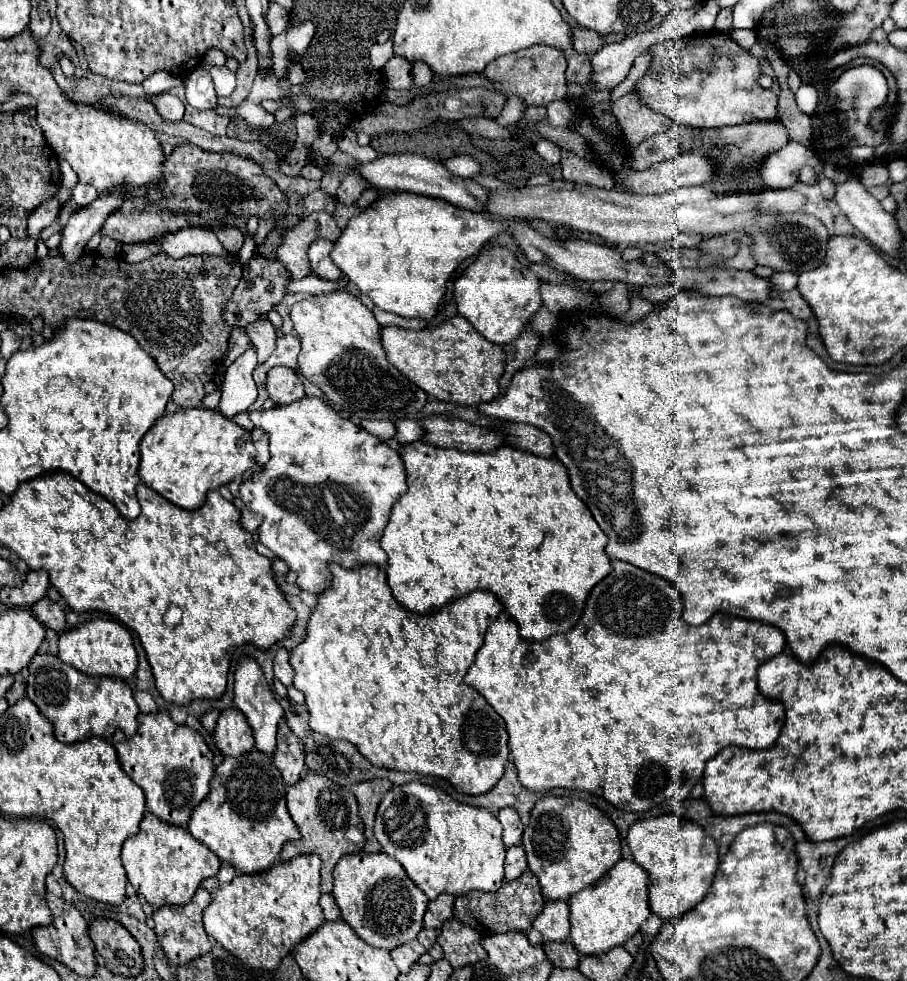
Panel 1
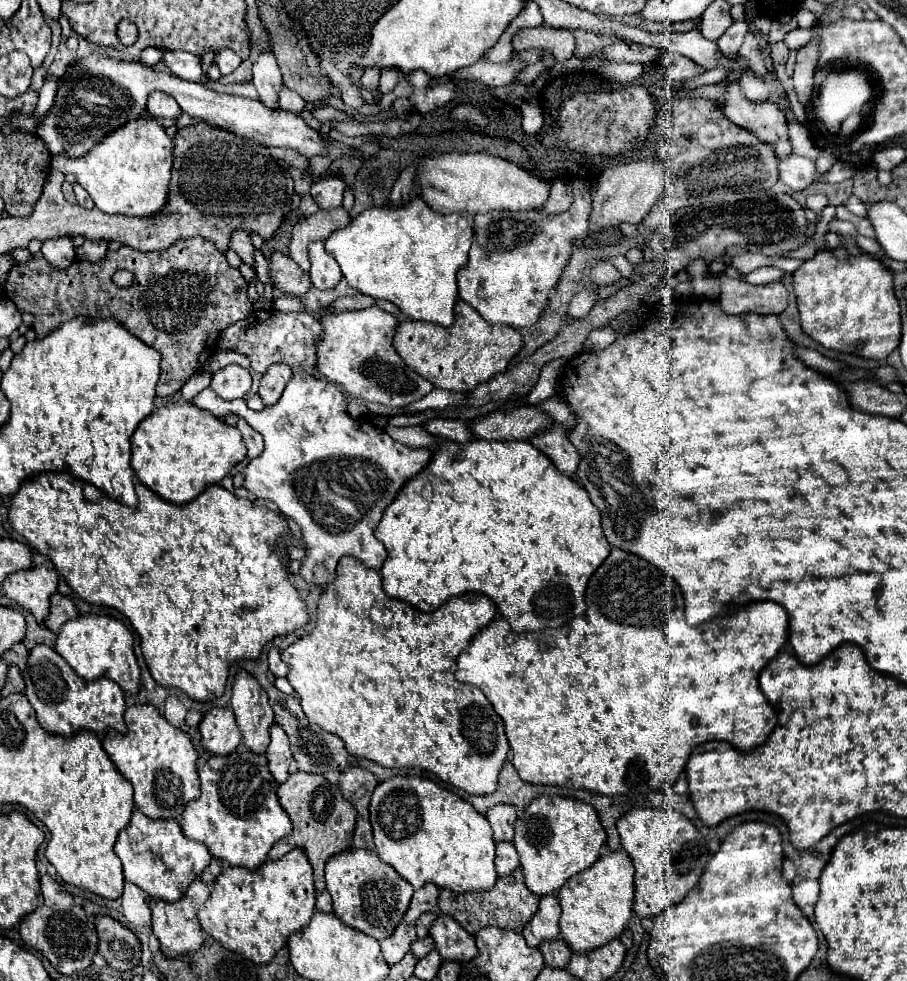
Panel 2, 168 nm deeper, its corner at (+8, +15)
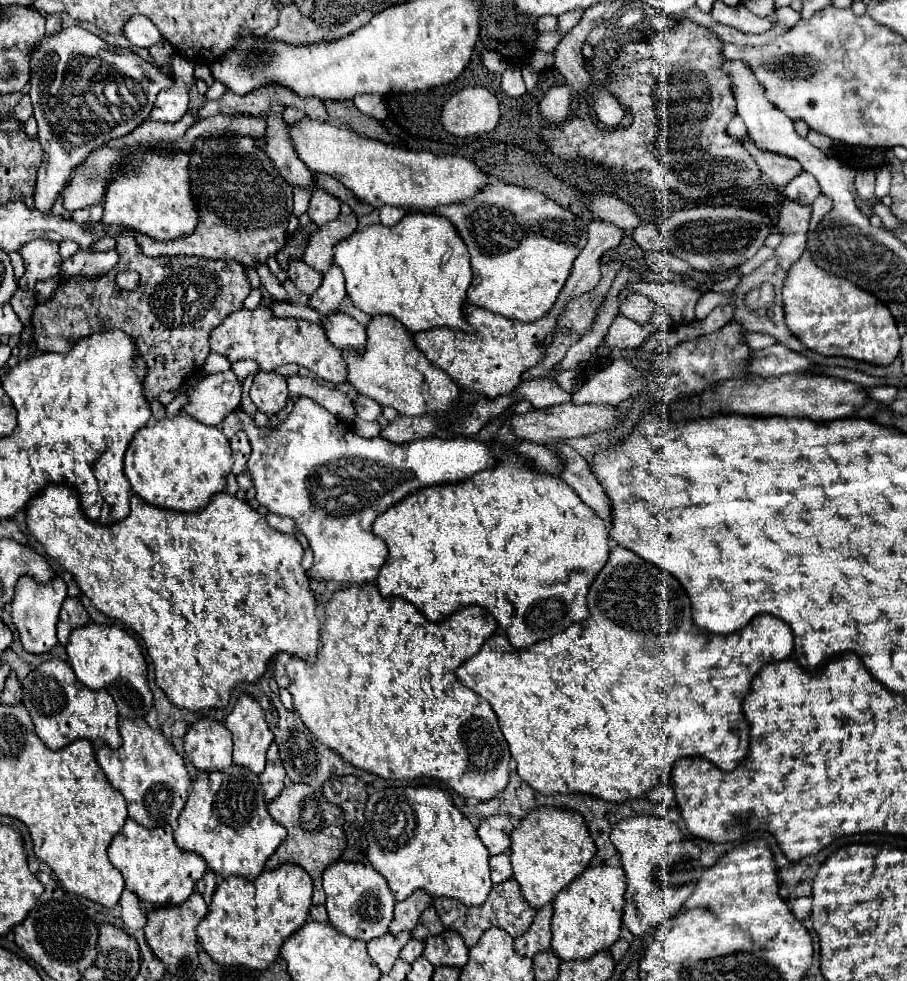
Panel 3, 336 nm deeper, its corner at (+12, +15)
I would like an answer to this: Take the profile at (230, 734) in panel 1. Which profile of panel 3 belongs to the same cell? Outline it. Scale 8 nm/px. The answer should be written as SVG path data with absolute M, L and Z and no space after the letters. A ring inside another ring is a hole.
M198 720L184 734L184 752L198 772L222 772L232 764L232 738L216 720Z

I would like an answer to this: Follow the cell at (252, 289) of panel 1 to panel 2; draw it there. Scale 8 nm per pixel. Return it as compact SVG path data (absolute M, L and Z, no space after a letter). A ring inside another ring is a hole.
M272 252L268 258L268 274L272 288L284 294L302 296L310 288L310 276L306 272L300 272L298 264L280 252Z

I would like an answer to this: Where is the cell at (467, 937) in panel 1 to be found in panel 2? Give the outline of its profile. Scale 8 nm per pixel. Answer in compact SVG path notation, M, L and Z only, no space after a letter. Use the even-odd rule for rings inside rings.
M438 914L430 928L430 936L434 938L434 946L440 952L442 960L472 960L476 956L474 936L466 932L452 916Z

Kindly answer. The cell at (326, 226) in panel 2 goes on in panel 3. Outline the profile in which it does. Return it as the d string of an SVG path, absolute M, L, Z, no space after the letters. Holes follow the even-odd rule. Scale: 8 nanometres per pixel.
M354 214L340 216L334 222L324 224L316 234L312 234L302 260L308 262L308 266L316 268L318 272L328 272L328 268L334 264L334 246L340 240L352 236L356 228L358 220Z

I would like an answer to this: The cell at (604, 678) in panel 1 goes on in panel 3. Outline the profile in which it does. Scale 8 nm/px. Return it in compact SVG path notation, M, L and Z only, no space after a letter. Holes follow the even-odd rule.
M614 546L610 550L608 564L598 572L594 578L590 592L588 592L588 606L590 606L590 618L586 622L573 624L542 642L536 642L536 646L526 650L516 650L508 644L508 638L502 634L494 634L484 642L480 652L464 662L456 670L458 680L486 698L492 706L492 710L498 716L498 724L502 728L504 738L510 744L510 754L518 764L518 774L524 782L528 782L532 788L536 788L542 794L592 794L596 798L602 798L606 802L626 802L644 796L650 792L664 774L672 772L672 764L684 756L702 756L710 760L714 766L718 766L724 772L734 770L748 754L750 744L750 728L748 722L742 716L742 702L748 694L748 688L754 680L754 676L762 670L764 664L780 662L790 658L794 650L794 634L792 628L782 622L776 616L756 616L744 632L732 634L732 636L700 636L700 630L692 624L692 610L690 610L690 598L682 584L662 568L656 568L656 564L650 564L630 552L624 546Z

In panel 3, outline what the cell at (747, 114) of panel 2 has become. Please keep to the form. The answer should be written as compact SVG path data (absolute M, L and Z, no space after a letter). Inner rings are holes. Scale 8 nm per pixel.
M750 138L744 140L744 148L754 156L762 176L766 180L770 180L774 186L778 188L784 188L792 178L796 178L800 172L804 172L804 168L792 160L792 158L786 158L786 156L776 156L772 152L760 152Z

